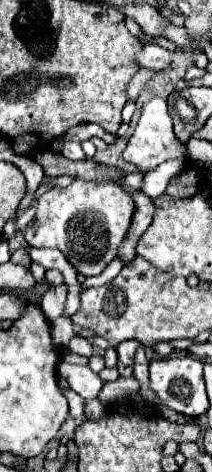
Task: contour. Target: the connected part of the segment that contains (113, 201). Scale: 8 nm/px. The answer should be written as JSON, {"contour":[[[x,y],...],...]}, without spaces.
{"contour":[[[75,179],[69,187],[43,193],[35,207],[33,221],[23,237],[31,247],[53,247],[63,251],[79,275],[95,277],[113,261],[125,241],[135,211],[133,197],[117,183]]]}

